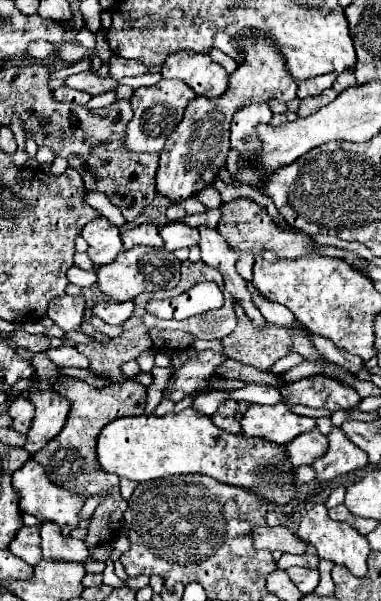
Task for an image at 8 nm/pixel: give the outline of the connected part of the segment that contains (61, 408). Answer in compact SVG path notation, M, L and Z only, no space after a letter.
M36 382L26 392L30 394L30 402L36 406L36 414L34 414L24 450L34 454L60 434L68 418L70 406L62 394L56 394L56 390L52 390L52 386L40 388L40 384Z

